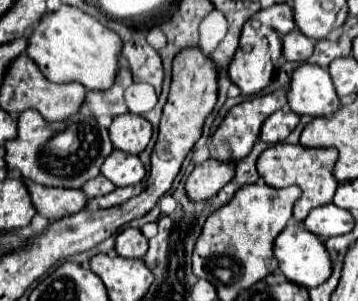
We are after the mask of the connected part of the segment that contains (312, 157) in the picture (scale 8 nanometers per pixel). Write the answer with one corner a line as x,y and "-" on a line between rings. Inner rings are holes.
278,142
268,146
258,160
258,172
262,176
262,180
266,184
270,184
272,188
284,188
284,186
292,186
298,184
302,190
302,196
296,200
294,204
294,218
298,222
302,222
308,212
316,206
328,204
332,202
334,190
338,186
338,180
334,178
332,170
334,170
334,162
338,158
336,148
304,148
302,144
288,144
288,142

